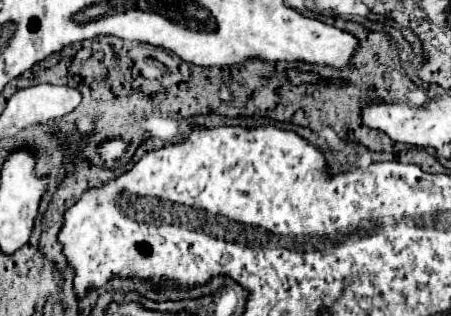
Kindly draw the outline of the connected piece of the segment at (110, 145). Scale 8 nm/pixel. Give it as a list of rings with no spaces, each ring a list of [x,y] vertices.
[[[107,141],[101,147],[101,155],[105,161],[115,161],[125,153],[125,149],[127,149],[127,143],[123,143],[123,141]]]

